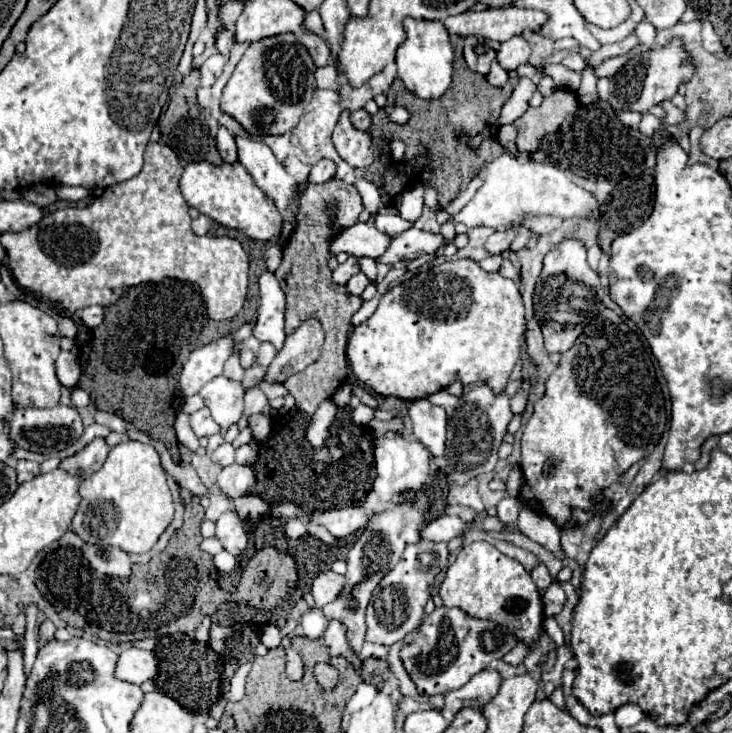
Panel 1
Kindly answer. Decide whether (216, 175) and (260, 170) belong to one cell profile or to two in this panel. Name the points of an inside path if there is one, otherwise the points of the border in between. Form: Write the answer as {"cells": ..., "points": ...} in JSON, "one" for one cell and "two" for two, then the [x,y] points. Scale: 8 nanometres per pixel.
{"cells":"two","points":[[238,159],[247,169],[247,172],[251,174],[257,186],[269,198],[273,199],[284,219]]}

